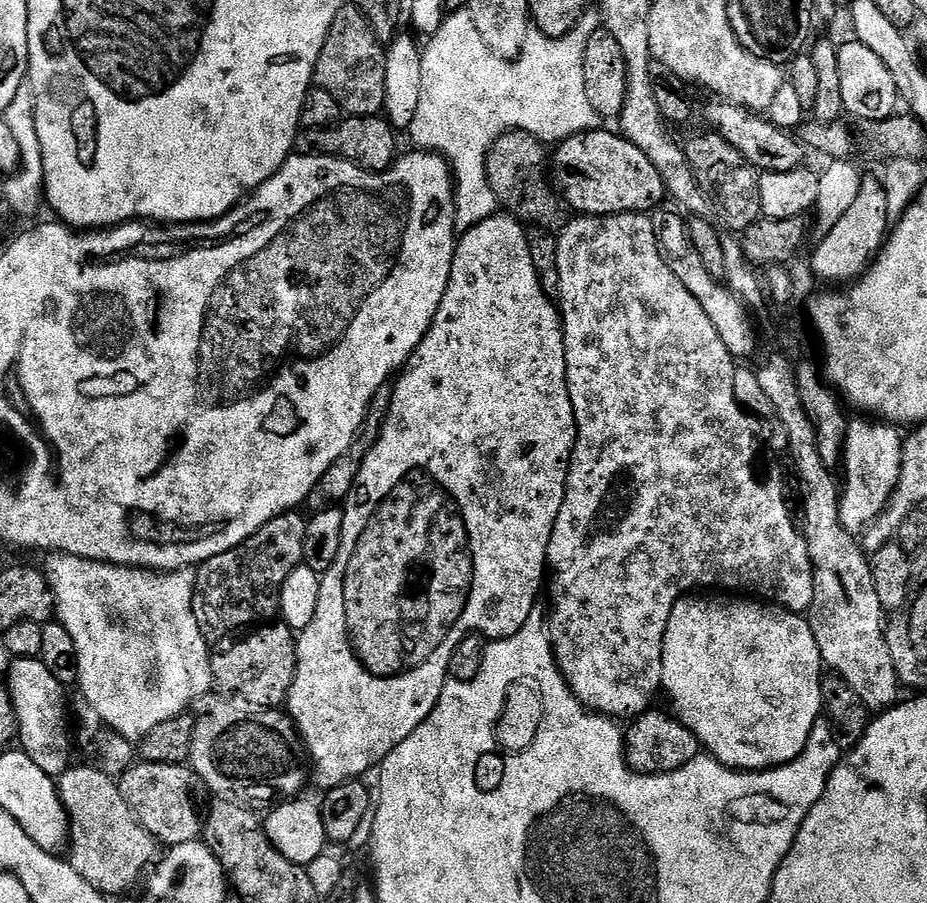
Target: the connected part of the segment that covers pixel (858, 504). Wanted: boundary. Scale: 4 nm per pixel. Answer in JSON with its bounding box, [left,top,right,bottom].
[839,418,903,532]

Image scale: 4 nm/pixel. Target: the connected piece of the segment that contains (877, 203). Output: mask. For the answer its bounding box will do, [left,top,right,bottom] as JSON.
[812,175,890,282]

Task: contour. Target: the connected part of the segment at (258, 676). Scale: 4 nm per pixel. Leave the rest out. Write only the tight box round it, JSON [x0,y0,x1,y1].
[214,624,296,708]

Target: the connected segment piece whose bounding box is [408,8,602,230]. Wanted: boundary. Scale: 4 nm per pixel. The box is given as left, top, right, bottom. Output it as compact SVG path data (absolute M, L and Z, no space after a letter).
M467 8L447 15L436 33L431 35L428 46L425 45L421 53L420 102L408 136L411 136L415 147L440 153L448 161L453 172L457 229L472 228L499 211L499 200L489 184L487 164L489 151L498 138L508 132L524 132L540 143L552 146L599 125L600 117L586 95L585 54L590 38L601 28L601 13L592 8L584 12L574 31L559 37L544 35L540 29L530 28L520 57L515 60L506 60L492 52L476 29L474 18Z

